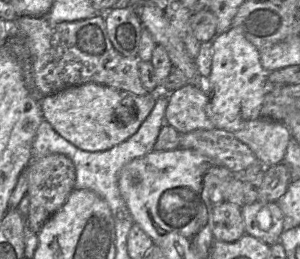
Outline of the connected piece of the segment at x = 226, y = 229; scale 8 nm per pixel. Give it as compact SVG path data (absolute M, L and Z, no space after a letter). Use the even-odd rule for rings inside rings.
M229 202L213 205L212 233L215 240L232 243L246 234L241 208Z

